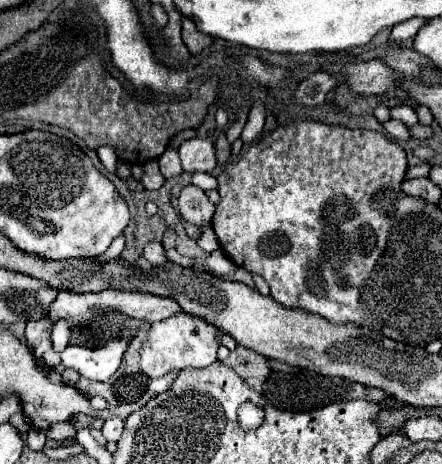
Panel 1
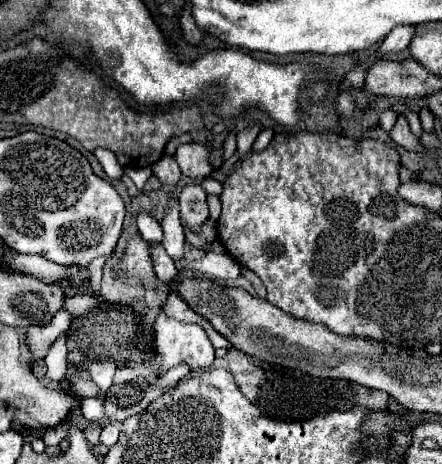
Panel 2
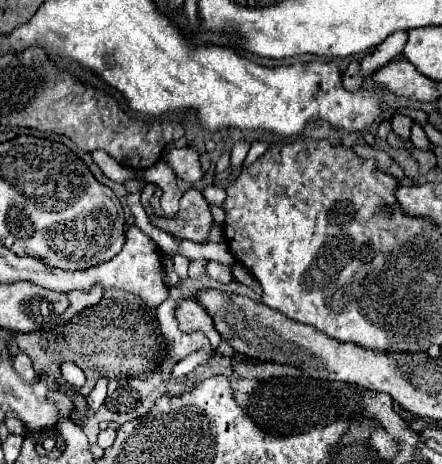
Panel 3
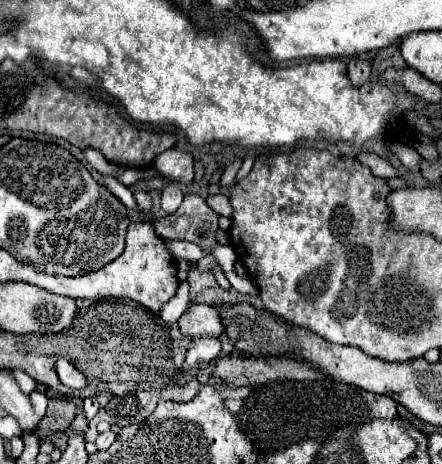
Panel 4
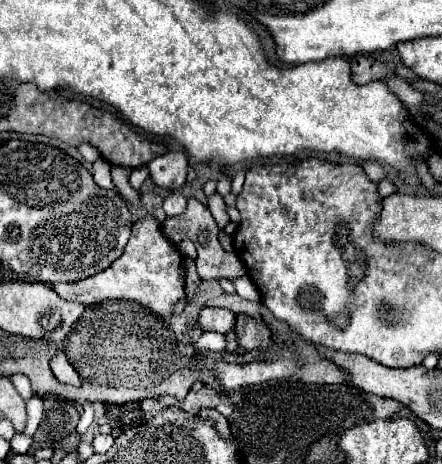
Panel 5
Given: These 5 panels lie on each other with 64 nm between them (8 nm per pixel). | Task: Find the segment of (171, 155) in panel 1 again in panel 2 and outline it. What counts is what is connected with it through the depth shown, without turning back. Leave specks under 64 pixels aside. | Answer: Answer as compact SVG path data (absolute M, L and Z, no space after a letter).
M162 156L162 160L152 166L152 172L154 172L154 176L156 176L162 184L174 186L174 184L180 180L180 170L178 170L176 160L174 160L172 156Z

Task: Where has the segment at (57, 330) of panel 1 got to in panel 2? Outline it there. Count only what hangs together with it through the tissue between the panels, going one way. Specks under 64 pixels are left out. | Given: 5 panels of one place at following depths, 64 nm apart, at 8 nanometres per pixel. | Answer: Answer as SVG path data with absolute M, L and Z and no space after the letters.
M60 334L58 340L52 344L48 356L44 358L46 366L48 366L48 374L46 374L48 380L60 382L66 376L66 372L68 372L66 354L68 354L68 350L66 350L66 342L64 342L64 334Z

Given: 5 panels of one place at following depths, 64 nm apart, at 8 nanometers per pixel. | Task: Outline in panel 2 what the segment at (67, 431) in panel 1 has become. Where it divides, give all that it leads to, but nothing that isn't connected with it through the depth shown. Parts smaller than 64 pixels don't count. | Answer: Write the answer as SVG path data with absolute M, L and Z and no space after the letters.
M54 426L44 432L44 440L48 446L58 446L62 438L66 438L66 430L62 426Z

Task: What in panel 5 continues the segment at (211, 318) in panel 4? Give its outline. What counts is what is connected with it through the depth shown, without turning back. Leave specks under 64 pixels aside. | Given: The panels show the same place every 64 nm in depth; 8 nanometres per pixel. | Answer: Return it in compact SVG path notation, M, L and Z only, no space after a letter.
M204 308L200 312L200 326L204 330L228 334L234 330L234 324L236 324L236 314L226 308Z

